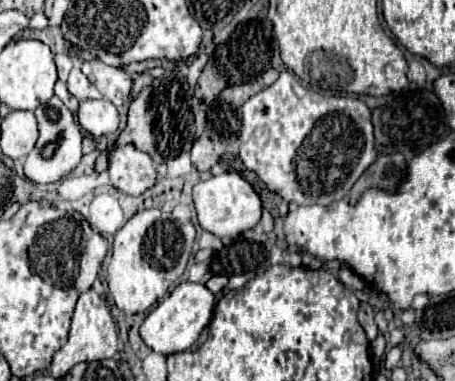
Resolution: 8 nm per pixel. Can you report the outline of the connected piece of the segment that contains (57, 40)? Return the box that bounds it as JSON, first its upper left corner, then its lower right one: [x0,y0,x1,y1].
[21,26,71,54]

